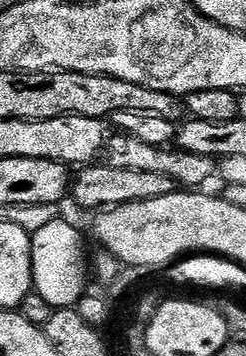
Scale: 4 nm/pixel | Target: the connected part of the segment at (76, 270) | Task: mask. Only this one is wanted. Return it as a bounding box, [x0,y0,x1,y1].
[31,219,89,309]

